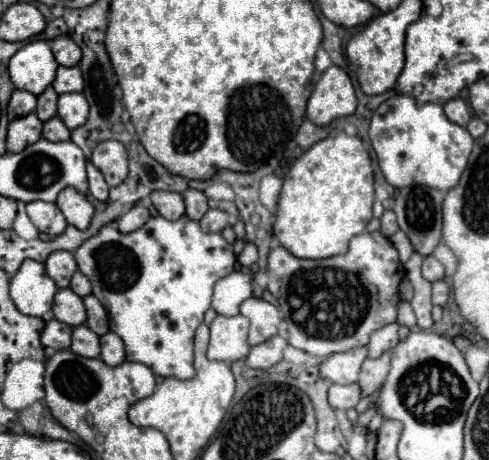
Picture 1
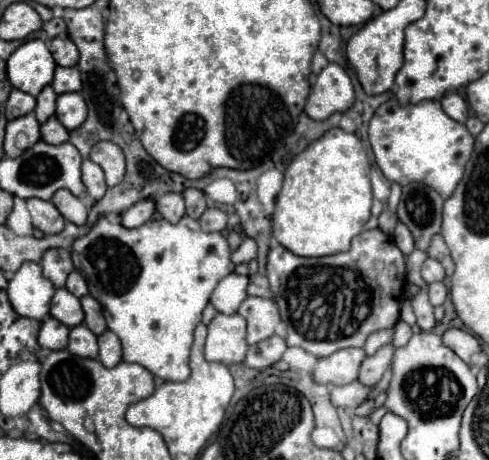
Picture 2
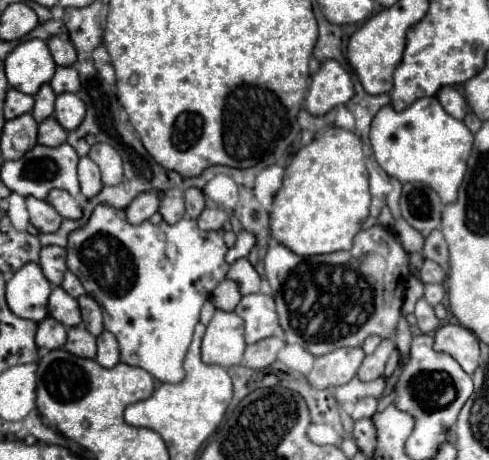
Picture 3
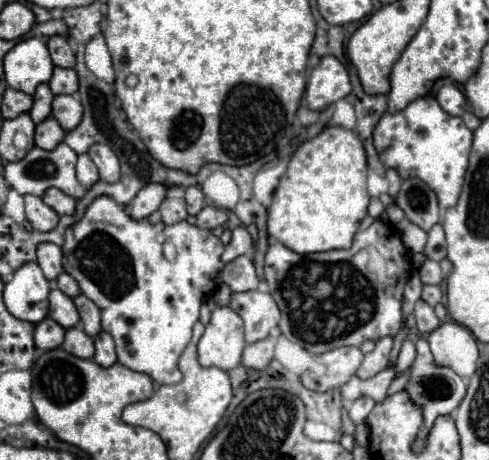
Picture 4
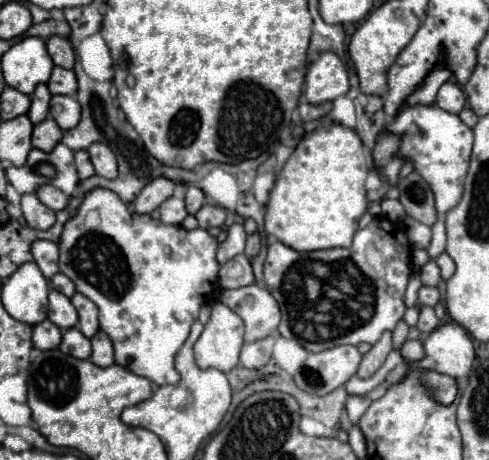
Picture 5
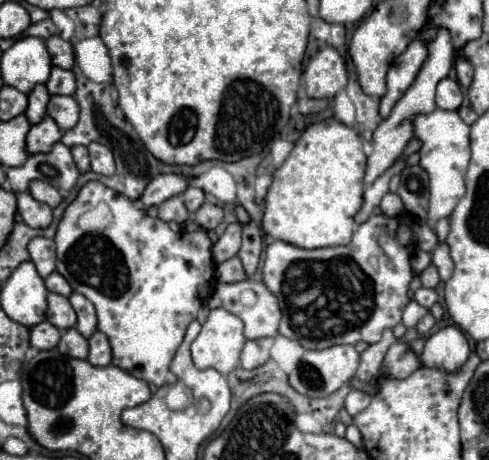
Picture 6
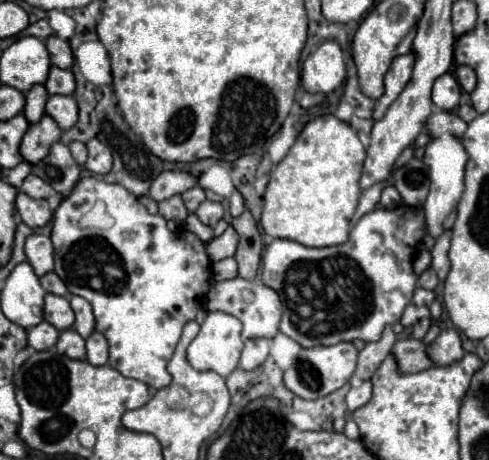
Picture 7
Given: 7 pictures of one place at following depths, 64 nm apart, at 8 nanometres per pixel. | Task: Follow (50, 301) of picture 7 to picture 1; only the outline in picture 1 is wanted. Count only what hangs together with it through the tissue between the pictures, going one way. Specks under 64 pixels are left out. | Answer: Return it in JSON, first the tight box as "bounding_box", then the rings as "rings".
{"bounding_box":[54,288,88,326],"rings":[[[60,288],[56,292],[56,298],[54,298],[54,316],[60,322],[68,324],[68,326],[80,326],[88,318],[82,298],[76,296],[70,288]]]}

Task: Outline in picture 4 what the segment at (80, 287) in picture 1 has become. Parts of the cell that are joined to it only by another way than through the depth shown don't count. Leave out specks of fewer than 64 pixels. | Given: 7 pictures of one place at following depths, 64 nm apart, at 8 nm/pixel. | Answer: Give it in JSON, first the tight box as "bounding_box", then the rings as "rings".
{"bounding_box":[56,272,80,298],"rings":[[[62,272],[62,274],[58,276],[56,286],[58,286],[66,296],[70,296],[70,298],[76,298],[76,296],[80,294],[80,286],[78,286],[76,280],[74,280],[72,276],[68,276],[66,272]]]}

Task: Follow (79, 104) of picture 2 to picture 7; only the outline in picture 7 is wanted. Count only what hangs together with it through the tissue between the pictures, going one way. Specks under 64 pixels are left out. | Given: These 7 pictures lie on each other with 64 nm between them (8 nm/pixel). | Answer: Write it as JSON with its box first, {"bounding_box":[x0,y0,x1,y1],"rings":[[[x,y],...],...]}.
{"bounding_box":[46,96,78,130],"rings":[[[50,96],[46,104],[46,114],[52,116],[62,130],[68,130],[78,120],[78,104],[72,96]]]}

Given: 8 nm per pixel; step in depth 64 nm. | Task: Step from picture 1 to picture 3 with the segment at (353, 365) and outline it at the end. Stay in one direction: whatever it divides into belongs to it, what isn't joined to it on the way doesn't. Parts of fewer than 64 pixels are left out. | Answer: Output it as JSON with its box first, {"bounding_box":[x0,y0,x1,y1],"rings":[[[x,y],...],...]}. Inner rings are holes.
{"bounding_box":[306,346,370,388],"rings":[[[344,346],[332,354],[320,356],[314,362],[312,372],[306,376],[308,382],[316,388],[330,388],[346,384],[356,376],[362,360],[370,356],[362,350],[362,346]],[[365,353],[365,357],[364,357]]]}

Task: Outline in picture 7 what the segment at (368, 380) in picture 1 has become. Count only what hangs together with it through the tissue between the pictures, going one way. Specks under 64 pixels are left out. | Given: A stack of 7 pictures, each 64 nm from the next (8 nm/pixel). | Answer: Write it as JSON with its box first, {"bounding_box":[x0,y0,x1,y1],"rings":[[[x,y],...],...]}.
{"bounding_box":[356,326,396,380],"rings":[[[386,326],[382,338],[378,342],[368,342],[364,350],[358,354],[356,376],[360,380],[370,380],[372,374],[378,370],[378,366],[384,362],[384,358],[390,354],[394,342],[396,342],[396,334],[392,332],[392,326]]]}

